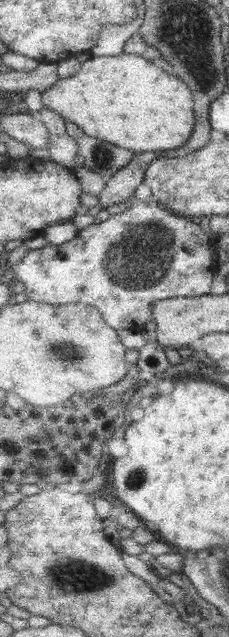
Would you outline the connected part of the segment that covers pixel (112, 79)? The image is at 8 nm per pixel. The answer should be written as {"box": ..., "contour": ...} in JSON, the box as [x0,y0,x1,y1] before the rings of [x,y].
{"box":[43,53,196,154],"contour":[[[126,53],[92,56],[82,64],[79,74],[43,91],[45,107],[81,126],[85,134],[136,154],[175,150],[189,142],[196,127],[193,96],[177,76],[165,74],[145,57]]]}

